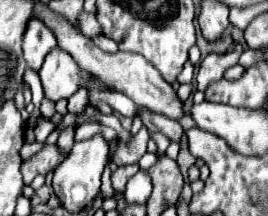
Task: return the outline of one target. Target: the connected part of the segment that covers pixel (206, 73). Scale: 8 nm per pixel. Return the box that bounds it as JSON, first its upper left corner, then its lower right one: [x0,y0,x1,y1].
[197,47,241,91]

